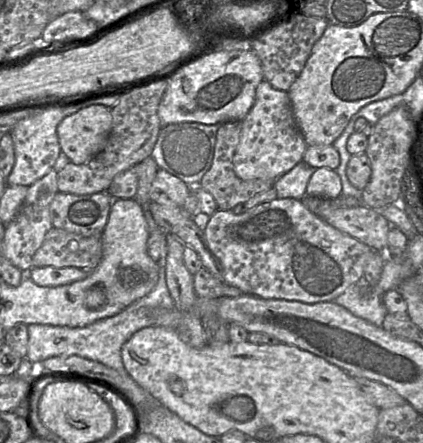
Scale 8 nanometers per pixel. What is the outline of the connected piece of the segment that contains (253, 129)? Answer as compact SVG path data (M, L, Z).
M262 80L255 94L255 101L247 115L241 120L239 142L233 156L235 174L242 180L276 180L302 161L307 144L294 119L288 92L281 91Z

